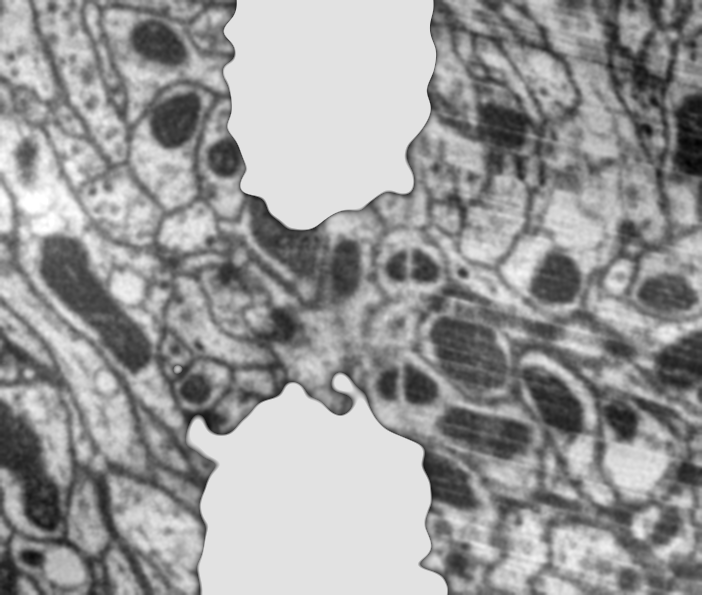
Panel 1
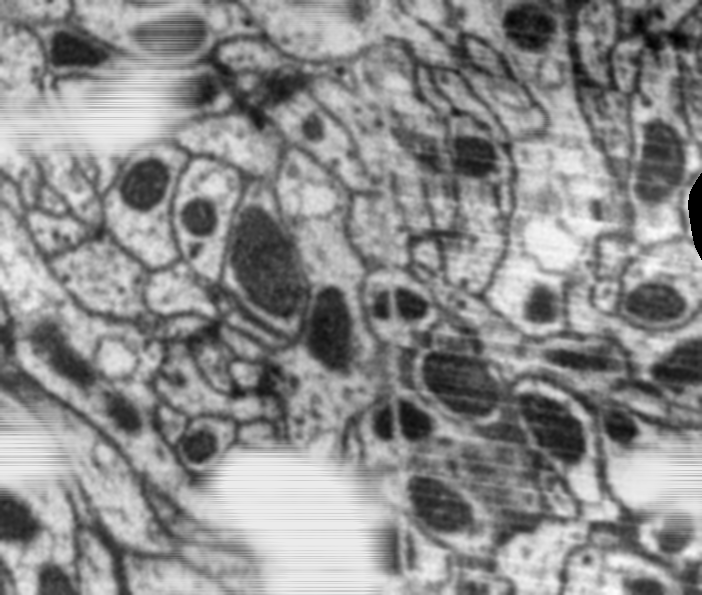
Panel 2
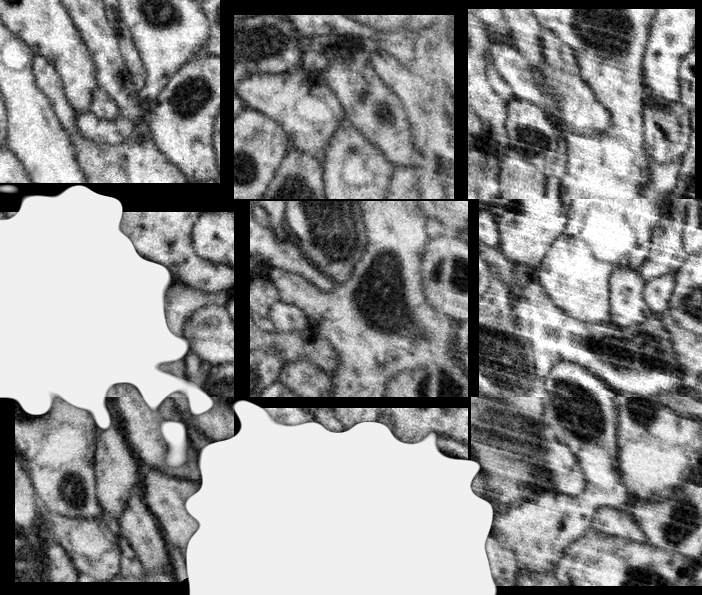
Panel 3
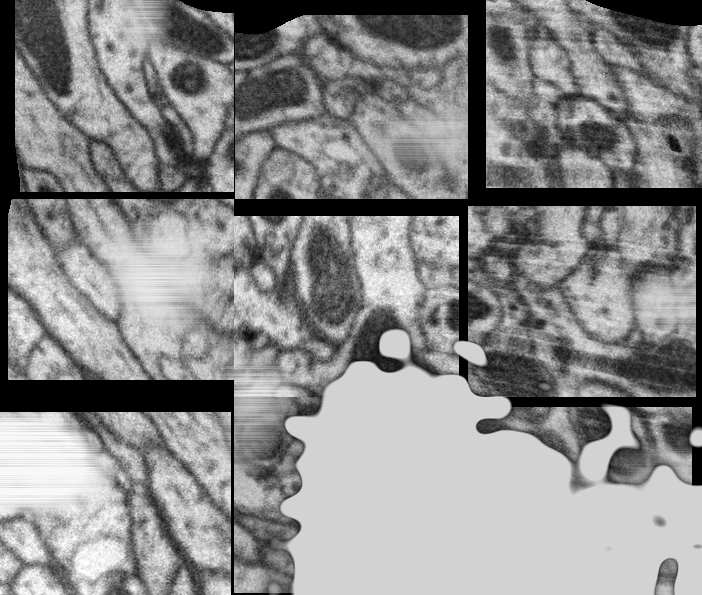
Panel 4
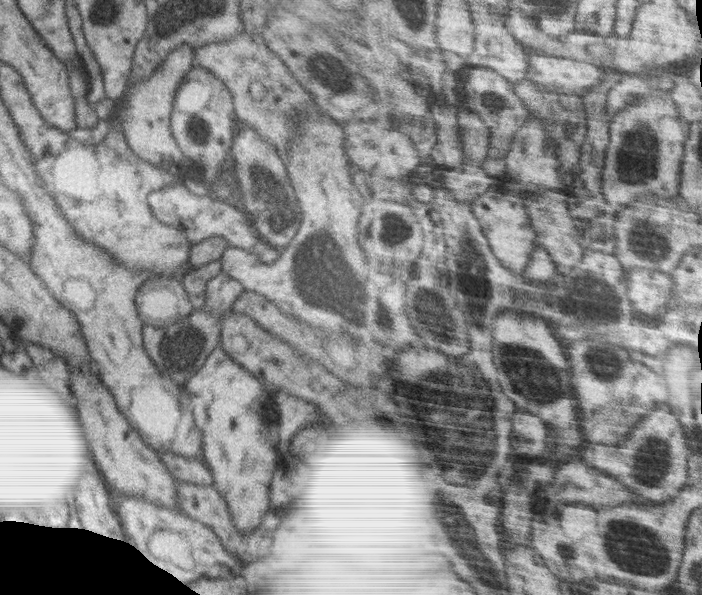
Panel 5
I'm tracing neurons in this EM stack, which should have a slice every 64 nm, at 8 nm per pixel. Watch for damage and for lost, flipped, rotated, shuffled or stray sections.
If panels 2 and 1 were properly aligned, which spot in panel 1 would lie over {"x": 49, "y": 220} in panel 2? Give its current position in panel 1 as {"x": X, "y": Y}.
{"x": 77, "y": 145}

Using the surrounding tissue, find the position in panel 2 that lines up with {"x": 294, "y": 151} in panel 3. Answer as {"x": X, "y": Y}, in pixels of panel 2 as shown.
{"x": 252, "y": 192}

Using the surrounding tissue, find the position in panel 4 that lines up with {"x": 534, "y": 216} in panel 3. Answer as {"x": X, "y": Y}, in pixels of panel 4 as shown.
{"x": 553, "y": 243}

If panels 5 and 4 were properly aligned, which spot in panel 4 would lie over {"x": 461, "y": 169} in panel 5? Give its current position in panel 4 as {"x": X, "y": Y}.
{"x": 548, "y": 242}

